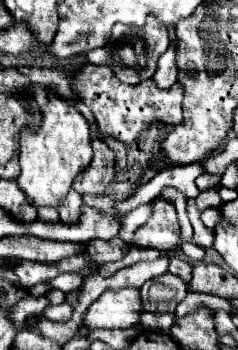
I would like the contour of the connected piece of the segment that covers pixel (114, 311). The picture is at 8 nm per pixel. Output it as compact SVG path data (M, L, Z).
M119 288L105 290L99 300L95 300L85 316L83 326L95 328L131 328L139 324L143 312L139 288Z

